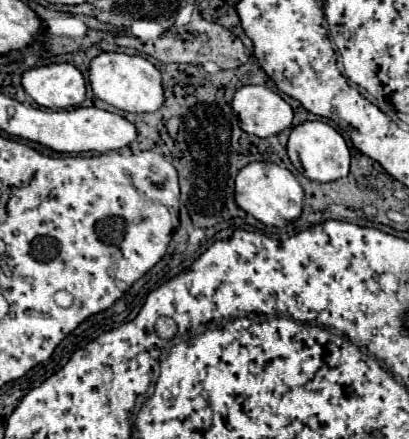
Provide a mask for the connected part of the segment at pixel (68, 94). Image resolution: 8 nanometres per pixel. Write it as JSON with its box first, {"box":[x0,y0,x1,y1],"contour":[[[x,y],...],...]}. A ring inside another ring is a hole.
{"box":[21,63,85,109],"contour":[[[51,63],[27,69],[21,75],[21,85],[37,105],[49,109],[77,107],[85,99],[85,79],[71,63]]]}

